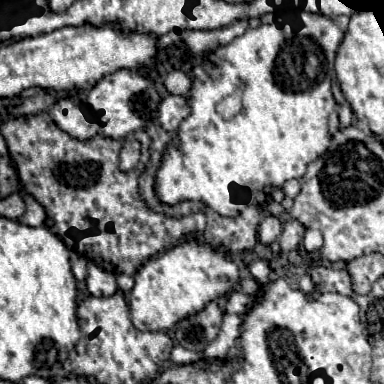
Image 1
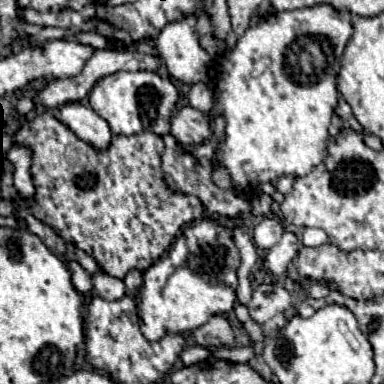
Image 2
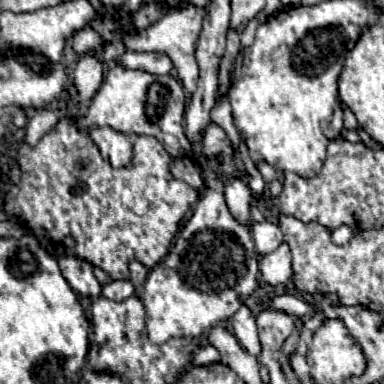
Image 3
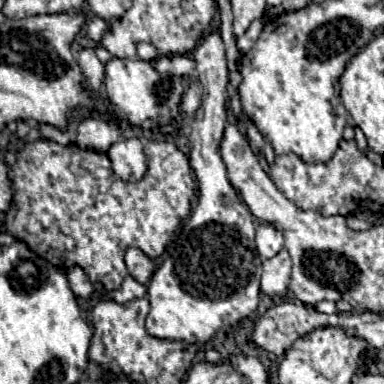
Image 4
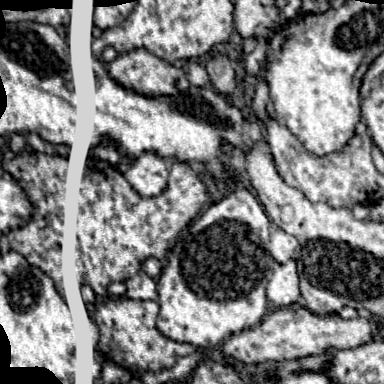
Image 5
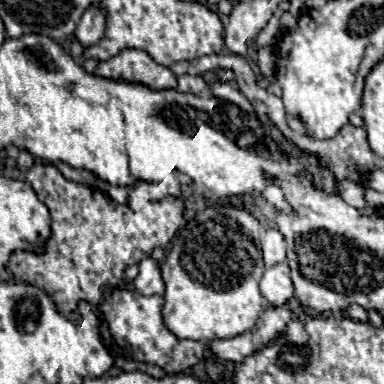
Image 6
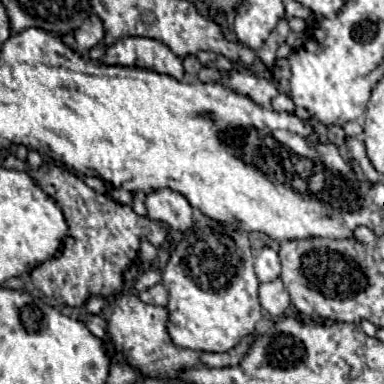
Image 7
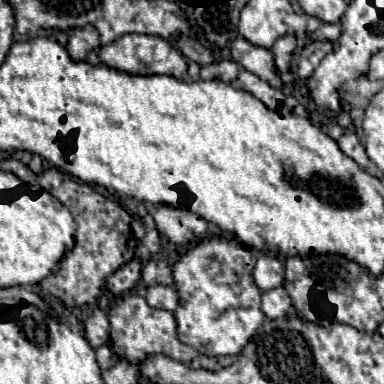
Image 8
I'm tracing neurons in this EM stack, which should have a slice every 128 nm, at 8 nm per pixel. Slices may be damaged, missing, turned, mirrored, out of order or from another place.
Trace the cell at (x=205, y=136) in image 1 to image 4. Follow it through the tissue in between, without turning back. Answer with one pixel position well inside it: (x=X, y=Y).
(x=290, y=83)

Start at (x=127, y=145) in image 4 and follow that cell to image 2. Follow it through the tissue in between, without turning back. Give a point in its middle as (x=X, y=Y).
(x=93, y=130)

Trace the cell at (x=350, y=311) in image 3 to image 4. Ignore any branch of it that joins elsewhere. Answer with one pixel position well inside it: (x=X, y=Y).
(x=320, y=368)

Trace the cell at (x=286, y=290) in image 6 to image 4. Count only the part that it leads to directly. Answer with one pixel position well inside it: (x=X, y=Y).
(x=276, y=279)

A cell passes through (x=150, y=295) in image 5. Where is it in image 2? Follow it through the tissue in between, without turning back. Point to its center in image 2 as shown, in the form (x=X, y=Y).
(x=109, y=288)

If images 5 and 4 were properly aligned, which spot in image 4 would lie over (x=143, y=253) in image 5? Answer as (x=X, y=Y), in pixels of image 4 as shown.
(x=140, y=253)

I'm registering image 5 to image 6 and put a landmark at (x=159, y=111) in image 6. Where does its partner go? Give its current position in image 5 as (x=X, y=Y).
(x=173, y=103)

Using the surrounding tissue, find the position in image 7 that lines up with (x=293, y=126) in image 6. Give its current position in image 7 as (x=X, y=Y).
(x=289, y=134)

